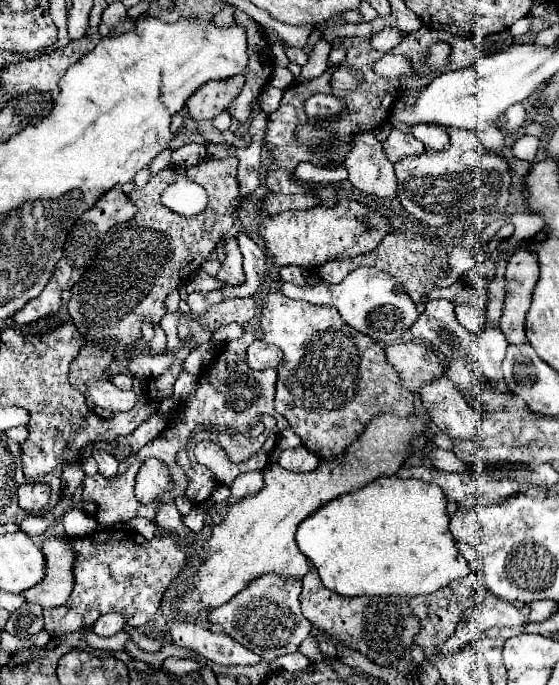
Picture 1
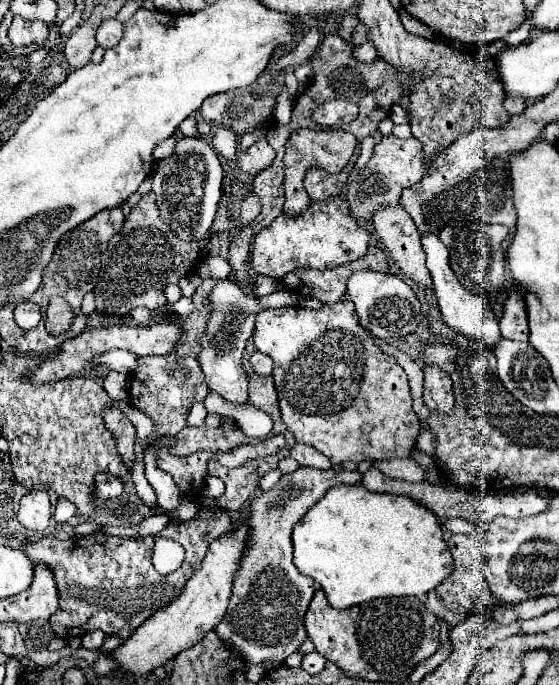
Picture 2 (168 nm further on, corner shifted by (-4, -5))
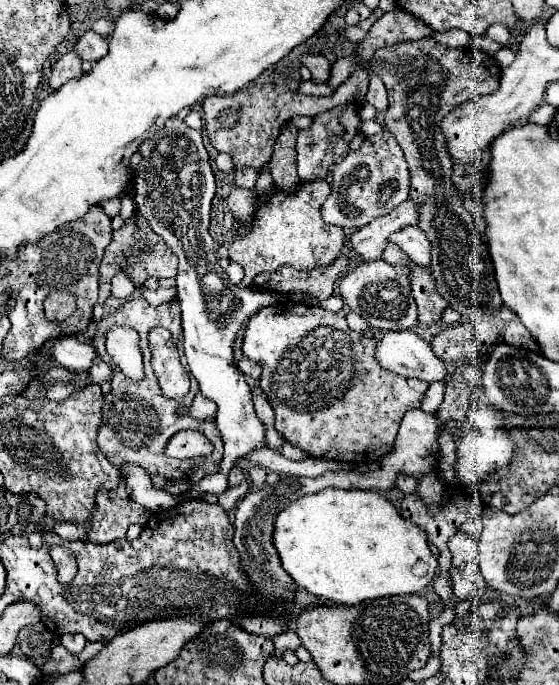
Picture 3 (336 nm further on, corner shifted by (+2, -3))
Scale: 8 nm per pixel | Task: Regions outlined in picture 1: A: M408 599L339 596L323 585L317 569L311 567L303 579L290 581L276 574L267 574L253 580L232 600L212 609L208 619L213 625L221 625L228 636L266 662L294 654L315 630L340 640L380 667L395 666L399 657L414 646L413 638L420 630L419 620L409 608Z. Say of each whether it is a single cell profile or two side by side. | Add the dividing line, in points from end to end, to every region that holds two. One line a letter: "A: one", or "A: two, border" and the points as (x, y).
A: two, border (302, 579), (298, 598), (300, 610), (314, 629)

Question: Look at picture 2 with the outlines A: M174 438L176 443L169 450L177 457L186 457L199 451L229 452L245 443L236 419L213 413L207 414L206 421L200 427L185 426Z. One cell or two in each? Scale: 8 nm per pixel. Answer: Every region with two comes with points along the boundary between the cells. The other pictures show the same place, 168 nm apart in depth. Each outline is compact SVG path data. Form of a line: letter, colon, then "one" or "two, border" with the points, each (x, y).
A: one

